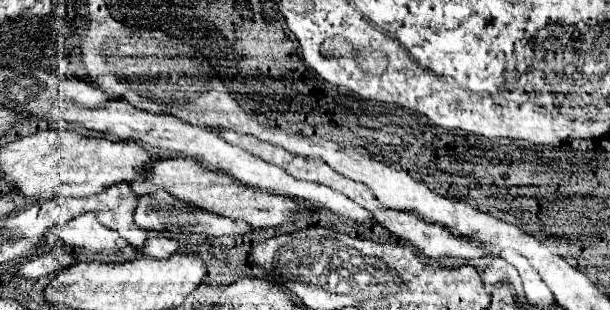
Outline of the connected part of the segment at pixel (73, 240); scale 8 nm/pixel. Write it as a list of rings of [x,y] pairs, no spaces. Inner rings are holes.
[[[83,213],[73,221],[53,229],[65,245],[81,247],[91,253],[119,253],[127,247],[127,241],[113,229],[103,227],[95,213]]]

